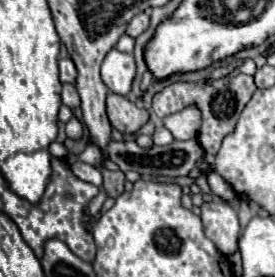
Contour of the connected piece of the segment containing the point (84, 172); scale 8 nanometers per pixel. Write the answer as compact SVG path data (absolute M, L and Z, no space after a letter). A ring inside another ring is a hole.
M75 162L71 166L73 174L79 179L94 179L94 185L101 187L103 184L103 177L101 172L95 168L95 166L89 166L85 162Z

